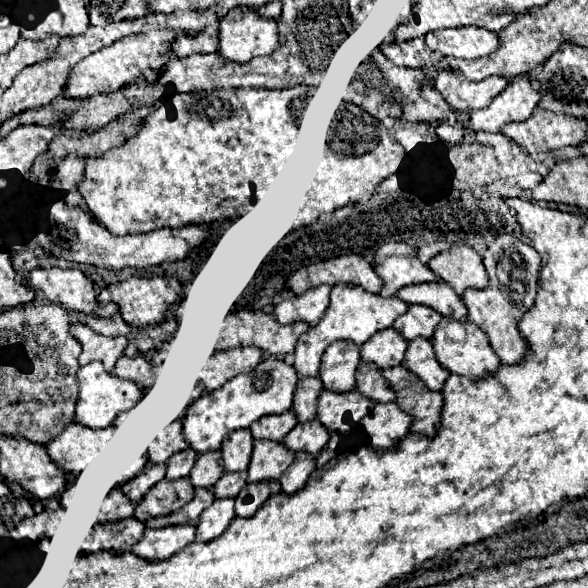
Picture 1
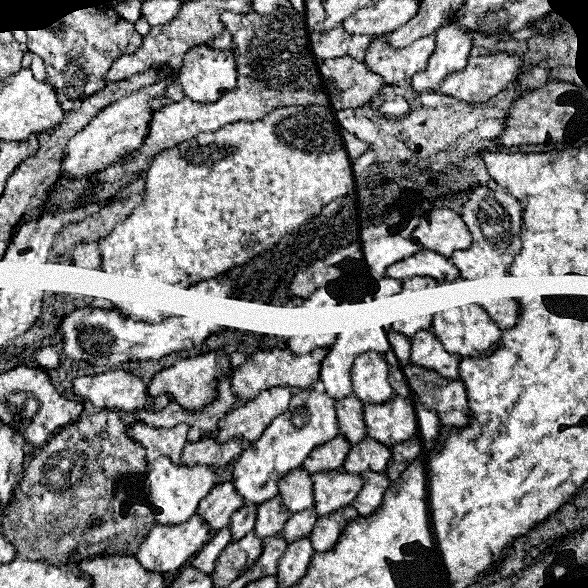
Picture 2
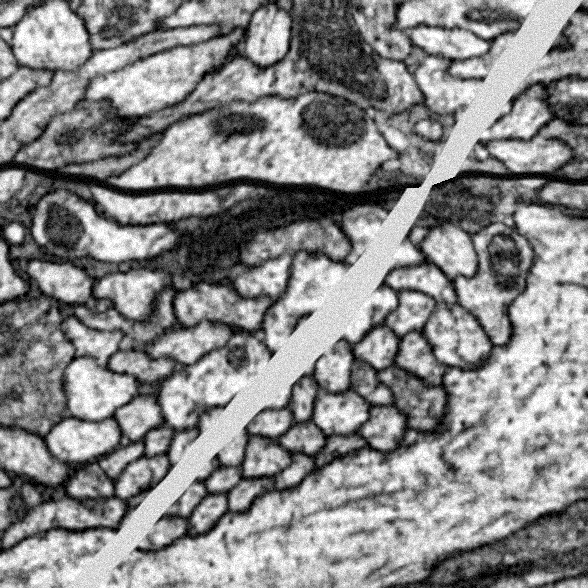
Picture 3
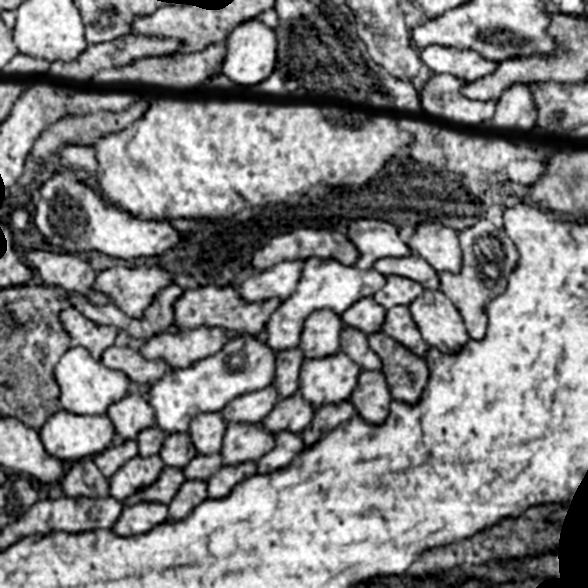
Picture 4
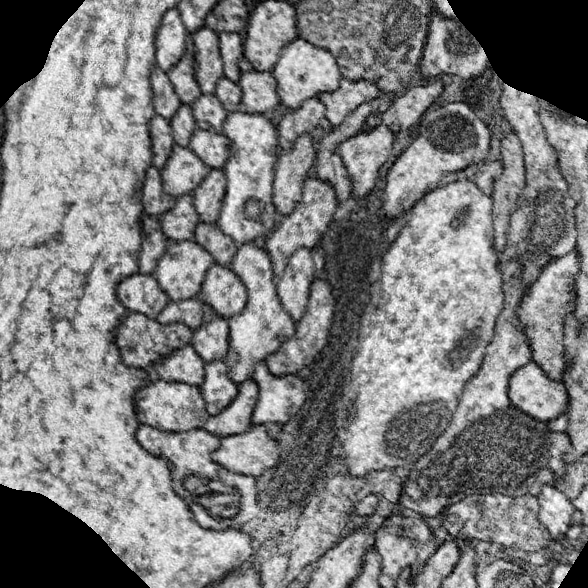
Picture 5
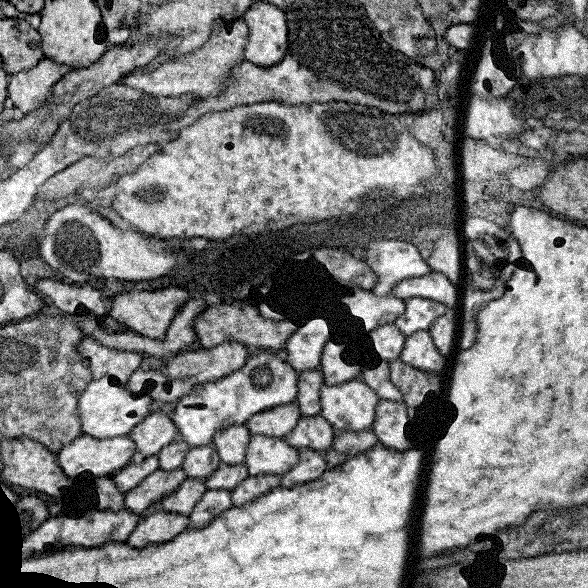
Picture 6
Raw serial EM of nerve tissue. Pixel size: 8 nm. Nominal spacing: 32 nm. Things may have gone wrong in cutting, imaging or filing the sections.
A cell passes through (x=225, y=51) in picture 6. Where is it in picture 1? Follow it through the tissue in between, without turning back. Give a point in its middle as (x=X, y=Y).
(x=114, y=67)

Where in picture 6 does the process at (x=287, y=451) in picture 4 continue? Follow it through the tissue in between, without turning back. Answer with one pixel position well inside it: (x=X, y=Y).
(x=311, y=465)

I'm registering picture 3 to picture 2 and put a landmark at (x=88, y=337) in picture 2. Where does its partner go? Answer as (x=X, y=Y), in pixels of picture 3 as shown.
(x=59, y=223)

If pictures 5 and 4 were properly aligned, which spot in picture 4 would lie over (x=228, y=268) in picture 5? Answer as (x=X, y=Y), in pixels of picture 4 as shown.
(x=299, y=344)

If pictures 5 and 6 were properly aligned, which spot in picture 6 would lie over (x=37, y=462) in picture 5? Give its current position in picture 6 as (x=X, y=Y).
(x=554, y=411)

